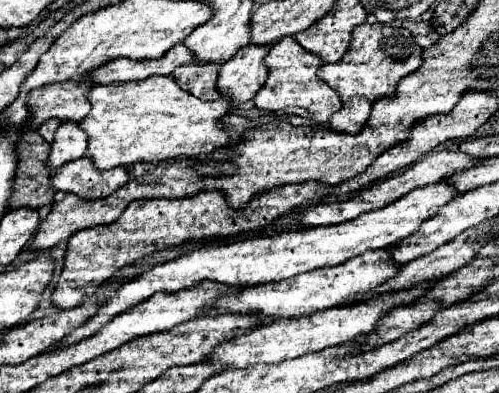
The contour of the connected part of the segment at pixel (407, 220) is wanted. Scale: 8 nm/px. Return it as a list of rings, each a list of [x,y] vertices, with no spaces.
[[[436,183],[436,185],[426,185],[420,189],[414,189],[412,193],[406,193],[400,197],[400,201],[394,201],[392,205],[386,205],[384,209],[376,209],[372,213],[364,213],[352,221],[344,221],[338,225],[328,225],[328,227],[302,227],[296,231],[282,231],[266,237],[252,237],[244,241],[236,241],[230,245],[218,245],[218,247],[204,247],[190,251],[186,255],[180,255],[172,261],[166,261],[162,265],[156,265],[138,277],[130,279],[124,283],[100,309],[88,319],[86,325],[80,329],[74,329],[60,345],[52,345],[48,351],[56,351],[64,345],[82,341],[86,337],[92,337],[98,333],[108,321],[112,321],[116,315],[136,307],[138,303],[150,299],[156,293],[178,293],[182,289],[194,289],[200,285],[200,281],[214,281],[222,285],[232,285],[232,287],[244,287],[244,285],[258,285],[258,283],[270,283],[270,281],[280,281],[294,277],[298,273],[314,271],[318,267],[330,267],[330,265],[340,265],[360,253],[366,251],[376,251],[384,249],[388,245],[398,243],[400,239],[410,237],[420,223],[436,215],[436,211],[458,197],[460,193],[454,191],[448,183]]]

